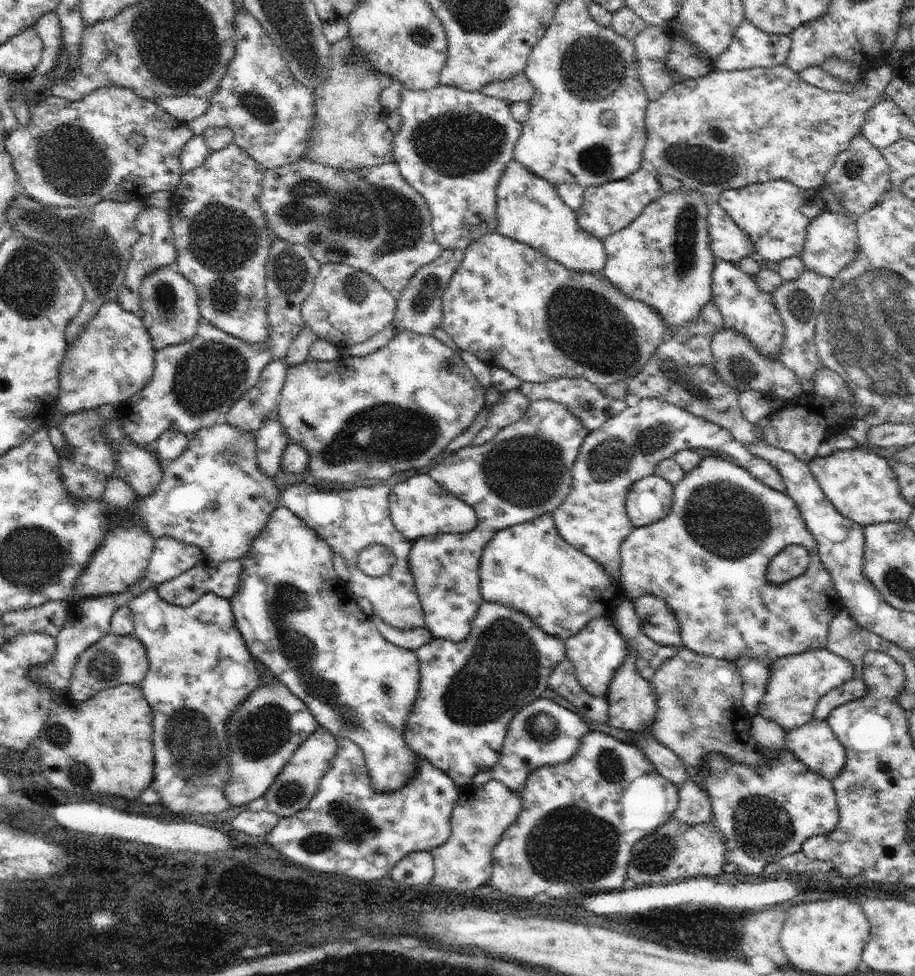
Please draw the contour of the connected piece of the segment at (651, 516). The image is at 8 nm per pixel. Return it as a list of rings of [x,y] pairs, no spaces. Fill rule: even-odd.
[[[646,476],[628,488],[626,510],[635,528],[666,518],[674,502],[674,485],[658,476]]]

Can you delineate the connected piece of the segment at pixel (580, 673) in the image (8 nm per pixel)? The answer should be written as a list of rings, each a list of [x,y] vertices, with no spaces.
[[[594,618],[590,620],[578,634],[568,638],[566,644],[566,659],[576,668],[576,678],[580,686],[592,696],[607,696],[612,678],[616,670],[627,661],[628,646],[619,634],[613,622],[608,618]]]

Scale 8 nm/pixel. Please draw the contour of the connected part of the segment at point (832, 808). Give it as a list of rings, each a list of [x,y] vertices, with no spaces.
[[[783,749],[776,758],[760,766],[740,766],[712,752],[702,758],[702,770],[696,775],[700,786],[710,796],[714,822],[724,836],[726,862],[729,868],[736,866],[744,874],[763,875],[768,864],[802,851],[808,838],[826,836],[838,824],[837,799],[831,782],[810,772],[790,750]]]

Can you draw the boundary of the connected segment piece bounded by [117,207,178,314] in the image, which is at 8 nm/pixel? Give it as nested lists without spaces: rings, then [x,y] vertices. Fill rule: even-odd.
[[[148,207],[146,210],[142,210],[142,214],[138,216],[134,224],[136,224],[136,229],[140,232],[140,240],[132,246],[132,256],[130,256],[130,262],[128,262],[126,270],[126,280],[124,280],[124,286],[117,302],[127,312],[139,314],[141,306],[140,288],[142,288],[141,281],[144,280],[144,276],[174,264],[178,252],[176,252],[176,246],[174,245],[170,214],[167,211],[156,207]]]

